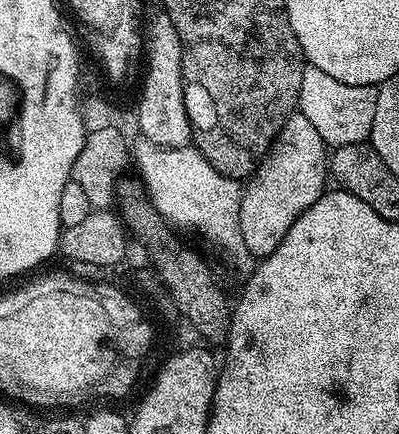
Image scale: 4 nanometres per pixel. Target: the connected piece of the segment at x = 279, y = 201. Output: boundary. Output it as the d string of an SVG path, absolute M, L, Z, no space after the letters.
M301 113L292 114L286 119L286 124L274 138L274 143L266 152L266 156L245 184L240 201L240 237L243 248L247 252L251 251L252 254L258 255L257 257L272 254L276 245L284 241L288 229L292 229L297 219L322 196L327 187L328 148L326 142L320 137L320 133L316 133L316 128L312 126L312 121L308 121L308 117L304 117Z

